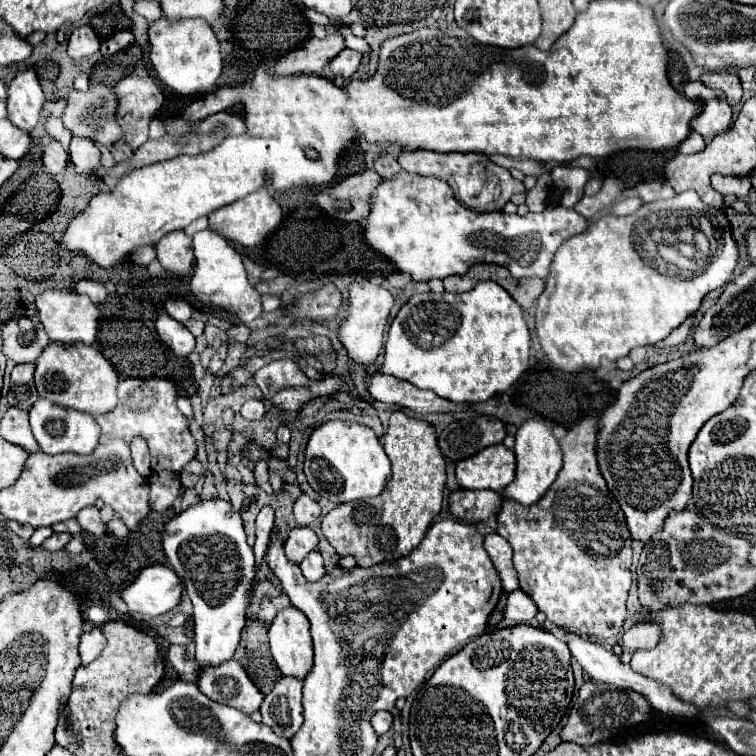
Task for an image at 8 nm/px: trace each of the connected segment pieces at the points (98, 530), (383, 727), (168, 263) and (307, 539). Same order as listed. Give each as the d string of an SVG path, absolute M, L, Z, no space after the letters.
M86 507L86 509L82 509L76 519L78 519L78 523L82 525L84 531L88 531L88 533L92 533L92 535L96 535L96 537L106 535L106 525L102 523L100 511L98 511L96 507Z
M378 711L378 713L374 713L374 717L370 717L370 723L378 735L384 735L392 727L392 713Z
M174 231L162 237L162 241L156 243L156 251L162 267L176 275L188 275L192 269L192 237L188 237L184 231Z
M296 527L286 539L286 557L294 563L300 563L310 551L318 547L318 535L310 527Z

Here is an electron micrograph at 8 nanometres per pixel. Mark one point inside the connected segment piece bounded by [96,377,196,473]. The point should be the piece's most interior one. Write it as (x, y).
(147, 407)

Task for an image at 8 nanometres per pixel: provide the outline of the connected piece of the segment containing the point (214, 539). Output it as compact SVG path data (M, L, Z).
M224 499L198 501L166 525L162 545L172 569L184 579L194 605L192 619L196 623L194 643L198 665L208 667L232 659L240 631L248 619L246 611L254 603L252 589L256 583L256 559L244 533L242 515Z

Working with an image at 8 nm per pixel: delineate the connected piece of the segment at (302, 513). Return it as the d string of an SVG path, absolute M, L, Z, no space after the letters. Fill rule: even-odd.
M300 495L294 503L294 517L300 525L312 525L320 517L320 505L308 495Z

